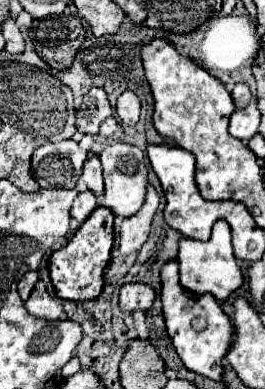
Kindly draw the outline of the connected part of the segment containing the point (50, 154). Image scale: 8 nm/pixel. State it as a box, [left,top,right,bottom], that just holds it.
[31,141,87,189]

